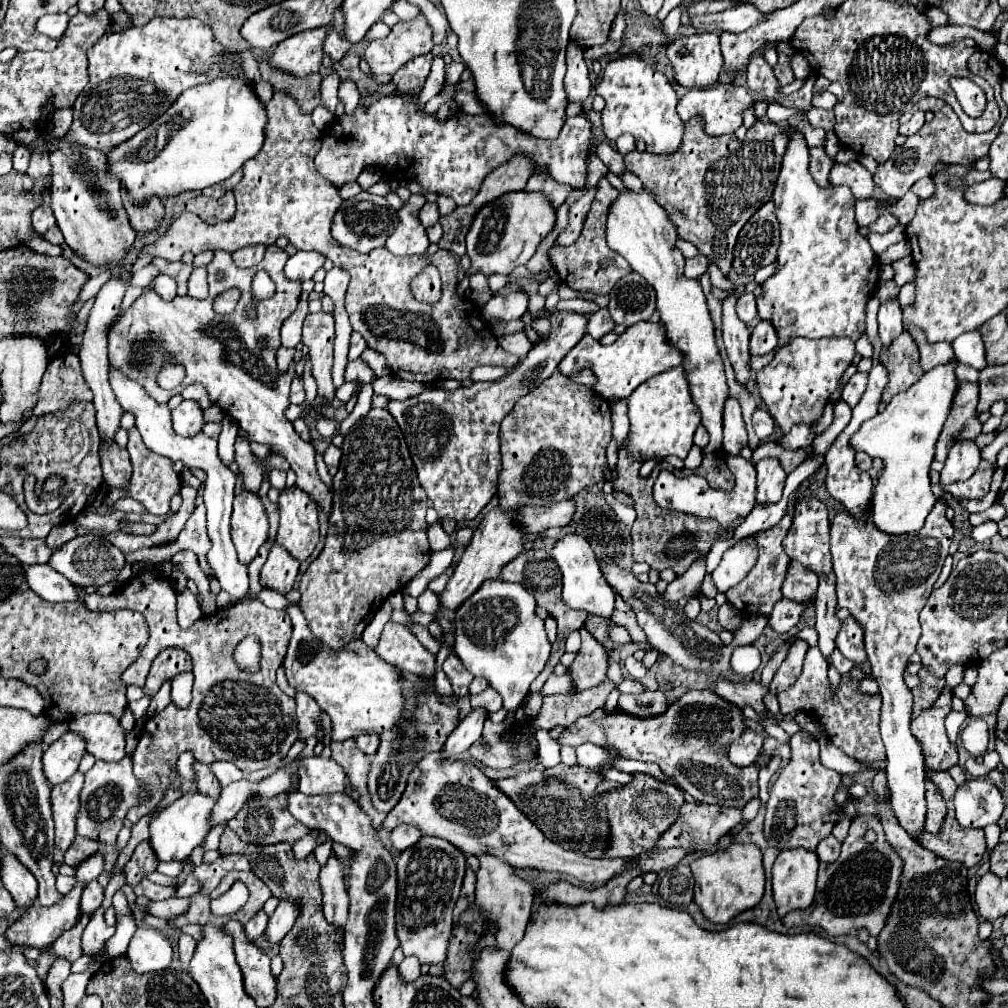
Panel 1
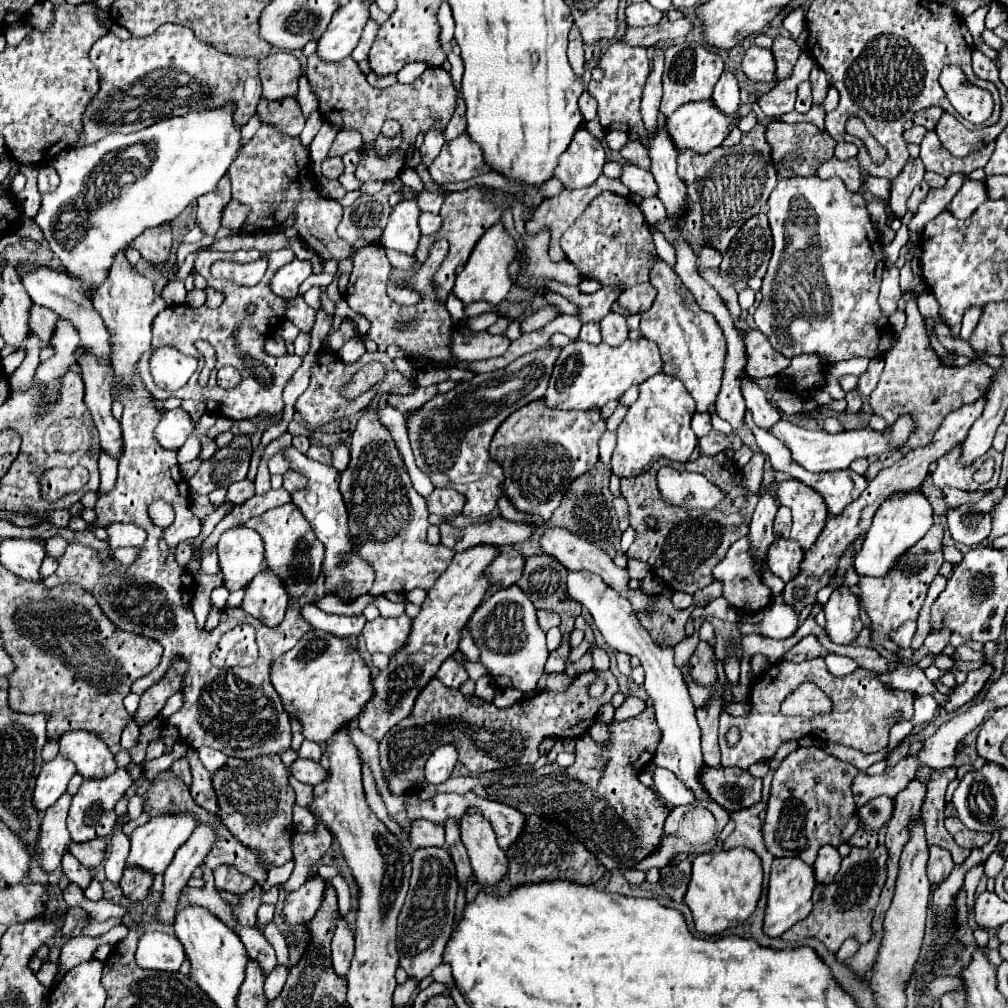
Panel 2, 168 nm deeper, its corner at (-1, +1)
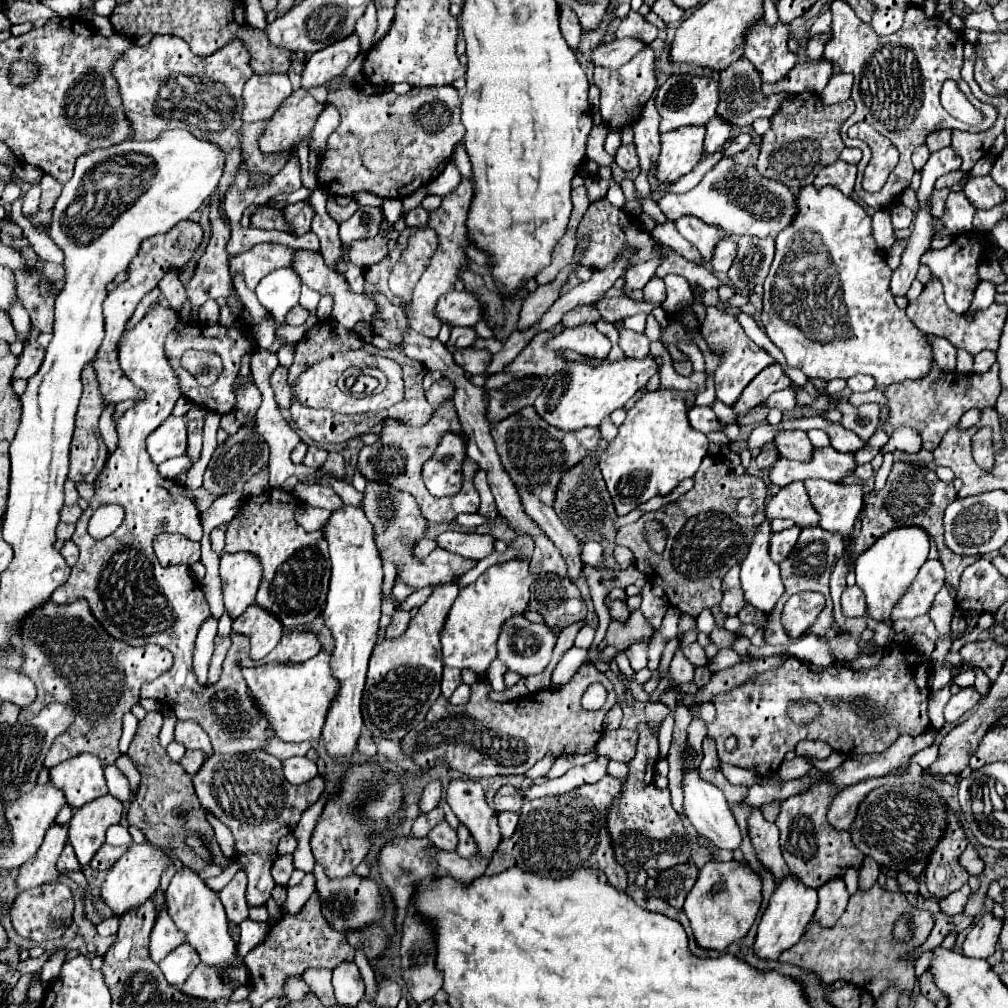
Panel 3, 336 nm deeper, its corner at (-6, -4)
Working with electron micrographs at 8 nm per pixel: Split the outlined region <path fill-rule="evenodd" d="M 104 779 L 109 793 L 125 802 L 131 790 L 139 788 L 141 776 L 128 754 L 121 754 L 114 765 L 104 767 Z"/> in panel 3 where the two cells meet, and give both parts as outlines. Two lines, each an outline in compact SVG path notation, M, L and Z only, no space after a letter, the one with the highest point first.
M121 754L116 760L115 765L128 778L131 790L139 788L141 776L139 776L139 770L128 754Z
M108 765L104 767L104 779L109 793L125 802L130 799L130 784L126 775L121 772L116 765Z

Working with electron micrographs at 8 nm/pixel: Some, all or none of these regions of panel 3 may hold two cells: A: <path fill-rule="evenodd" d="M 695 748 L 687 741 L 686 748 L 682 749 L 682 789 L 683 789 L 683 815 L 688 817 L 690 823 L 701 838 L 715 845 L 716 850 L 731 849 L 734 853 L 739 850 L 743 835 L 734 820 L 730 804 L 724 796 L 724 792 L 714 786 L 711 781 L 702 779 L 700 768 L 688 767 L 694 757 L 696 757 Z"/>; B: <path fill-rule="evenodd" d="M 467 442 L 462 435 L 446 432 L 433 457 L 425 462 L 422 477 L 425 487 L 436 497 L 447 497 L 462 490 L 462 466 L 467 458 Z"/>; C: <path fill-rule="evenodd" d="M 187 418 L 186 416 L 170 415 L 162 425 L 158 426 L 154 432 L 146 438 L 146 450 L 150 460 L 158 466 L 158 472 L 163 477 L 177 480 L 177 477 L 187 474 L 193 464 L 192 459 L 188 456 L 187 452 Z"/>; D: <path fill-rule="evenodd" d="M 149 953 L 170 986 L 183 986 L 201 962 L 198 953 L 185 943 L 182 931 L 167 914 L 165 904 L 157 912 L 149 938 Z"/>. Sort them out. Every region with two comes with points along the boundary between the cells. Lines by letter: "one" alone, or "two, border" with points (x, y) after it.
A: one
B: one
C: two, border (186, 452), (164, 460), (157, 465)
D: two, border (184, 942), (176, 946), (157, 963)

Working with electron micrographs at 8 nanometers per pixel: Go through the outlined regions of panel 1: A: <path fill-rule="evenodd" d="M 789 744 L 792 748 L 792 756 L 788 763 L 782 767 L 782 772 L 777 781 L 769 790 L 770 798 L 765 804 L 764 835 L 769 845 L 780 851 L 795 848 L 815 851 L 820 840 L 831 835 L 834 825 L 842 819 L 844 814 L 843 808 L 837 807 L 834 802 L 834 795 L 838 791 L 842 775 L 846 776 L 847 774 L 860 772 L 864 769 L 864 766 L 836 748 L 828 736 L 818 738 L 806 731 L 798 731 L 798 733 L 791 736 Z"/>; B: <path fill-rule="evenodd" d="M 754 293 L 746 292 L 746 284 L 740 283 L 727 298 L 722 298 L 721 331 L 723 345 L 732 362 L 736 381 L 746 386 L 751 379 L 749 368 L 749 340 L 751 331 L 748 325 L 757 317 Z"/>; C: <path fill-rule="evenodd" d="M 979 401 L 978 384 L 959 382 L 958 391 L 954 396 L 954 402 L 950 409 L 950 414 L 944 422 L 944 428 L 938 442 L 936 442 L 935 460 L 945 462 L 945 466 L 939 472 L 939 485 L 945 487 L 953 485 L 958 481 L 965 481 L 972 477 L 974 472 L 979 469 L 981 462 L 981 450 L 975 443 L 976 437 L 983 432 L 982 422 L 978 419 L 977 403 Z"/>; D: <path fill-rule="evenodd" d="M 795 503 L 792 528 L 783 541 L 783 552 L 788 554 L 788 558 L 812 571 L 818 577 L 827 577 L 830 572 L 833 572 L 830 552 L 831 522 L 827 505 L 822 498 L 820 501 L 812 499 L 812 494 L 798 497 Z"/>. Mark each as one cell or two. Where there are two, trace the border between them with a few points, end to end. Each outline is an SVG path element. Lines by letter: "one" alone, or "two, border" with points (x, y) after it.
A: two, border (818, 738), (819, 760), (826, 767), (836, 770), (841, 775)
B: two, border (747, 292), (737, 299), (735, 308), (737, 315), (746, 324)
C: two, border (974, 440), (959, 440), (956, 442), (947, 452), (945, 462)
D: one

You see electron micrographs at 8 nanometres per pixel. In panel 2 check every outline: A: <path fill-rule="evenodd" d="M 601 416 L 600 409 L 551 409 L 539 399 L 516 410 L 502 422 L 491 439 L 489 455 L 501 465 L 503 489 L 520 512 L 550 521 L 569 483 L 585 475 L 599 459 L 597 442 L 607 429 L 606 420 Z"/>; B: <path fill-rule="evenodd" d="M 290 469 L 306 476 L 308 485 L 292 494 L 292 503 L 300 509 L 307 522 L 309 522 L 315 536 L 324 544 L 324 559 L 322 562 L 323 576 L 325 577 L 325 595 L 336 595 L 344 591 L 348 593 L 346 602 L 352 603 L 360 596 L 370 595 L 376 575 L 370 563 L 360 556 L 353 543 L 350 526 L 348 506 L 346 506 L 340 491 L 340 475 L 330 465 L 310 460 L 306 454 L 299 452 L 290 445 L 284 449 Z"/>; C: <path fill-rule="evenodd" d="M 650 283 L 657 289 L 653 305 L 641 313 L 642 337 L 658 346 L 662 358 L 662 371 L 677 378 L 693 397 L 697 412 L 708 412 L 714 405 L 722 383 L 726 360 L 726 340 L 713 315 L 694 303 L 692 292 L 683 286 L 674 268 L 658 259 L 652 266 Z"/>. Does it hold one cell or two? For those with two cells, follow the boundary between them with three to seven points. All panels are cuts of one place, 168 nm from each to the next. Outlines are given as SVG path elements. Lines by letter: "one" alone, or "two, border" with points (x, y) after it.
A: one
B: one
C: one

